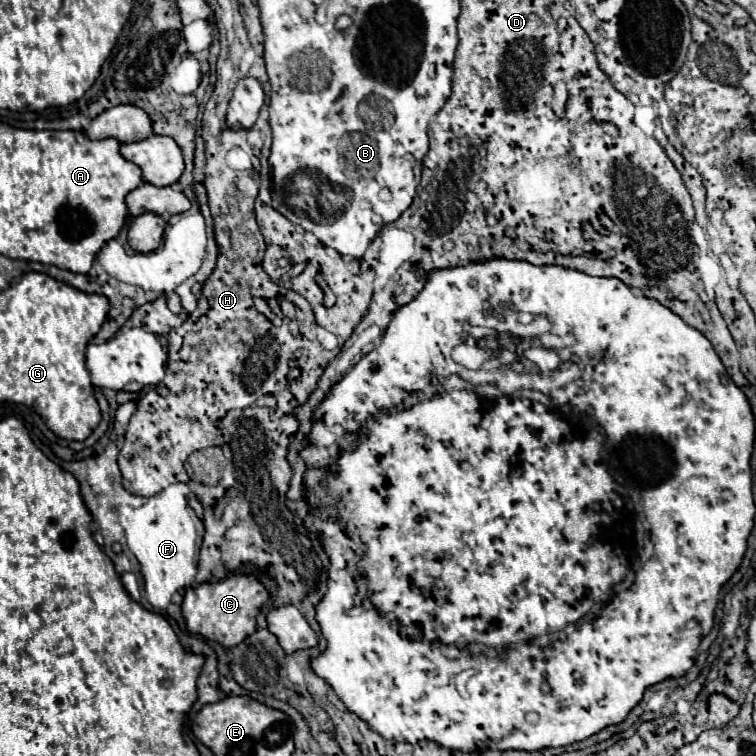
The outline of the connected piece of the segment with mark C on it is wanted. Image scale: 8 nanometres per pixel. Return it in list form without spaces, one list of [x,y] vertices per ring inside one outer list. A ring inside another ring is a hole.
[[[236,571],[224,581],[202,583],[196,589],[188,589],[182,603],[182,615],[190,633],[218,641],[224,647],[234,647],[256,631],[256,615],[268,599],[266,587],[254,575]]]

